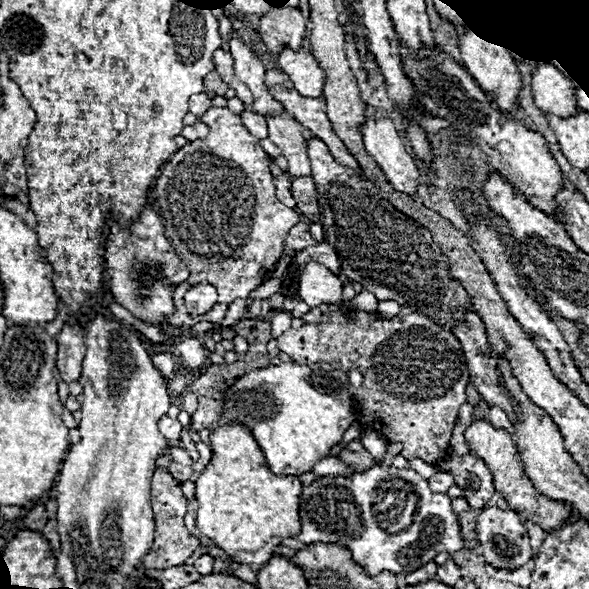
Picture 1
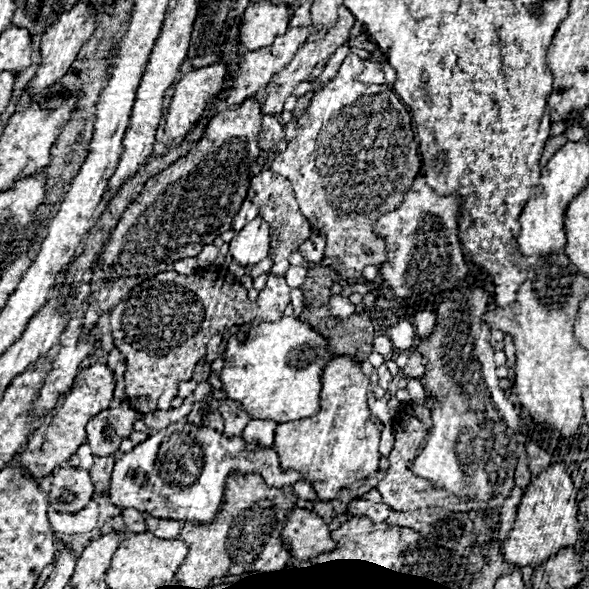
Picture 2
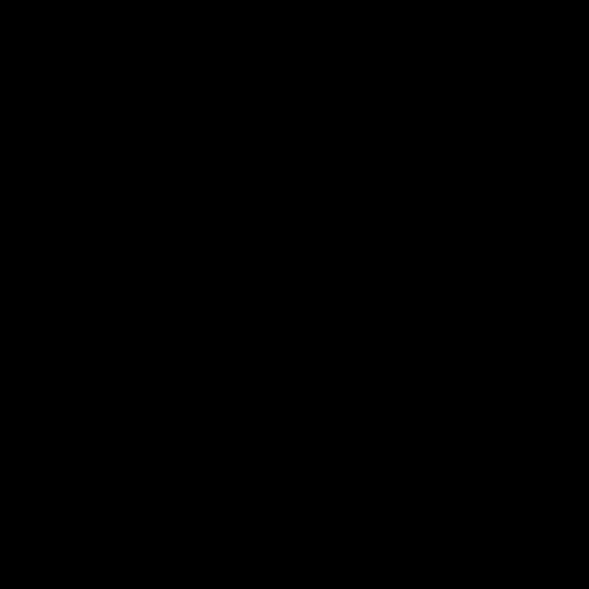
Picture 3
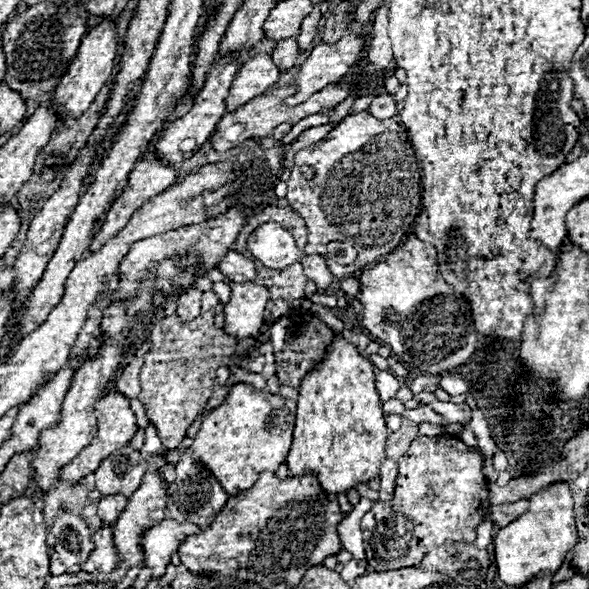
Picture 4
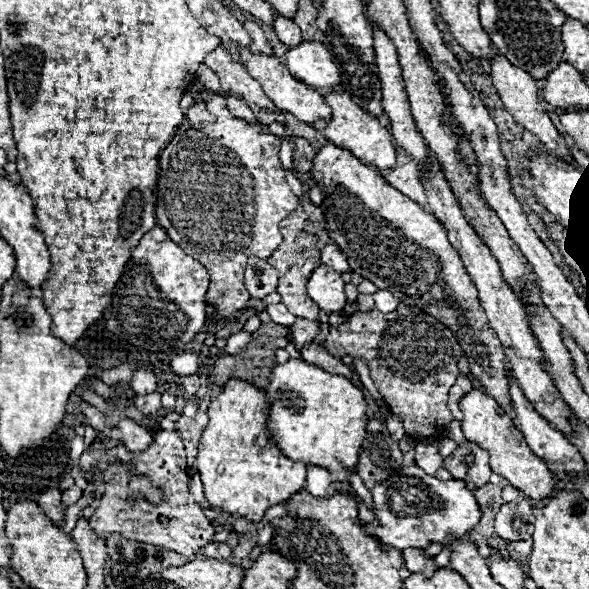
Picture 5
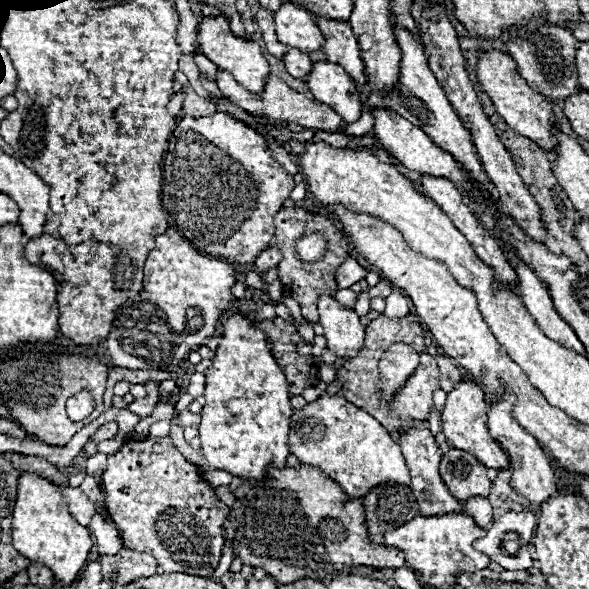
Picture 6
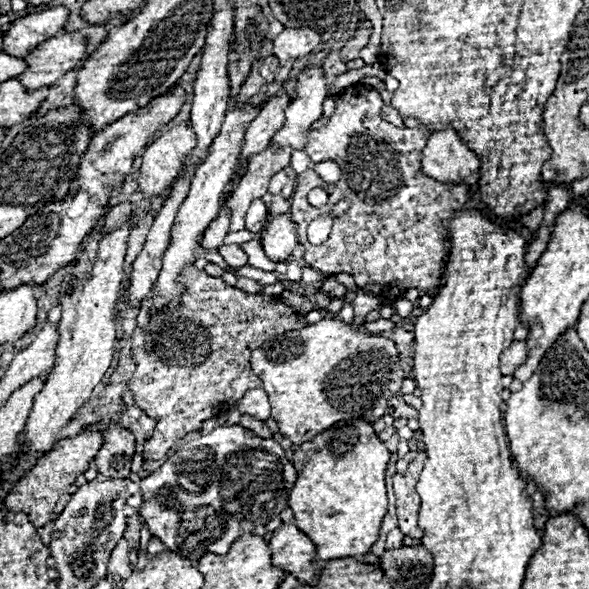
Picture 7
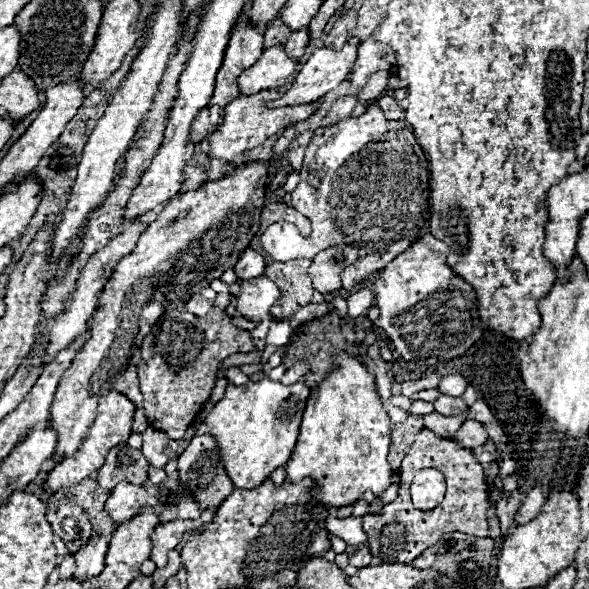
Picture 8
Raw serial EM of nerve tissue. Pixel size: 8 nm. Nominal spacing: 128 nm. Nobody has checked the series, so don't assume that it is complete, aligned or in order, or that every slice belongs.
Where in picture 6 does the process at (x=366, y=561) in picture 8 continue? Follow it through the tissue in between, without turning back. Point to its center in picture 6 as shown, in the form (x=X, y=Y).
(x=233, y=582)

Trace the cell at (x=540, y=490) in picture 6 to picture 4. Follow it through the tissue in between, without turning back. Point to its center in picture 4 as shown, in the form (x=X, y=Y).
(x=56, y=447)

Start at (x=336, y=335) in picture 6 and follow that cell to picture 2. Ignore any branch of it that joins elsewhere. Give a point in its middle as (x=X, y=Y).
(x=251, y=245)

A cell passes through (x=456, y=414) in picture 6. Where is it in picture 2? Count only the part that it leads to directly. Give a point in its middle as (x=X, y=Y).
(x=54, y=442)

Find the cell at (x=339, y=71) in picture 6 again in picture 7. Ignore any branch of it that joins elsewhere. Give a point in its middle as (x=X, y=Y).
(x=294, y=44)

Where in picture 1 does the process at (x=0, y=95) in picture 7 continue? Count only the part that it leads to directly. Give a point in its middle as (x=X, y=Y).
(x=582, y=140)

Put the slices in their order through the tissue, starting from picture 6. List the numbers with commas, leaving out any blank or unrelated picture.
6, 4, 8, 5, 2, 1, 7

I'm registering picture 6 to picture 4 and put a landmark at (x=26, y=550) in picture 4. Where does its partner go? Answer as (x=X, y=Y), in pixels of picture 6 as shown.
(x=558, y=547)

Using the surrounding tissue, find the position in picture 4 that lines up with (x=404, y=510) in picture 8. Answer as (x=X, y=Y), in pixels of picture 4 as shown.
(x=400, y=510)

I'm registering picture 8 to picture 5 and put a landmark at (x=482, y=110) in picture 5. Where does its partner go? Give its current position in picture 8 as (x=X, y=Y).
(x=106, y=110)

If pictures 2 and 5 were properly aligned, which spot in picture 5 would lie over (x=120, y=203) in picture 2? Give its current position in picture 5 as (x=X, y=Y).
(x=453, y=233)

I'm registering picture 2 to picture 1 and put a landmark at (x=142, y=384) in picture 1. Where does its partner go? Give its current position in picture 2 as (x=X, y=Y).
(x=434, y=330)

